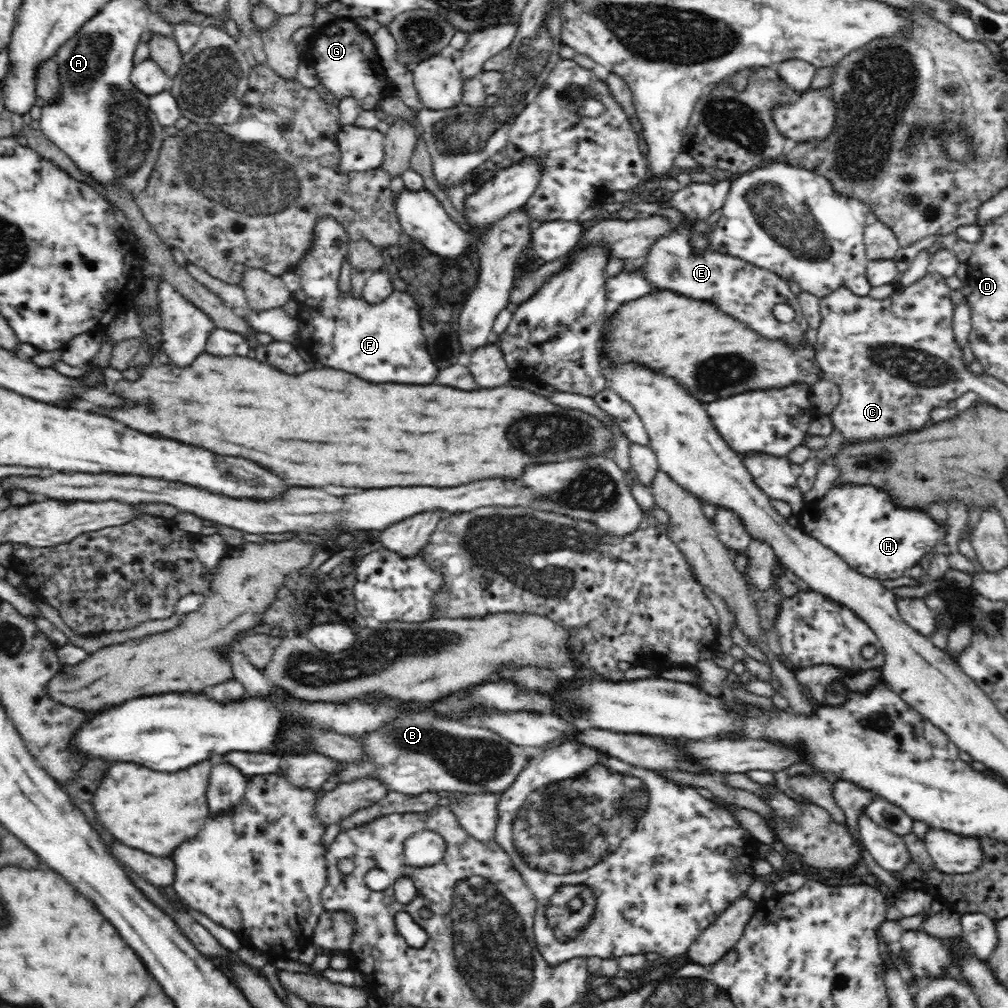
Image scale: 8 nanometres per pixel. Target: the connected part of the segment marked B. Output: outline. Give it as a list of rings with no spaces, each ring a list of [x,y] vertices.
[[[405,709],[403,714],[394,722],[390,722],[384,728],[378,728],[378,732],[370,732],[358,741],[364,742],[364,750],[368,752],[368,756],[364,756],[366,760],[372,760],[370,764],[348,764],[348,762],[338,762],[340,772],[332,774],[324,784],[324,791],[334,790],[336,784],[350,782],[358,778],[366,778],[366,776],[374,776],[380,778],[388,790],[402,793],[403,795],[418,796],[424,792],[493,792],[494,794],[502,794],[510,788],[510,784],[518,778],[518,774],[522,769],[526,768],[526,764],[535,752],[533,750],[524,750],[521,746],[516,746],[502,735],[476,726],[466,721],[456,721],[454,718],[442,717],[436,710],[412,710]]]

